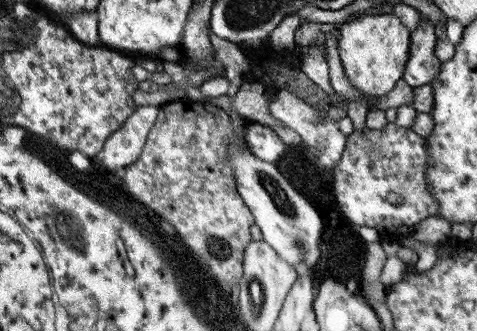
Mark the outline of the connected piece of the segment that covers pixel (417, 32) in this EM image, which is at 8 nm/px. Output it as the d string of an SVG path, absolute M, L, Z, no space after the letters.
M422 17L418 27L411 32L410 56L402 73L402 79L411 87L429 84L439 73L442 62L435 55L435 26L428 18Z

